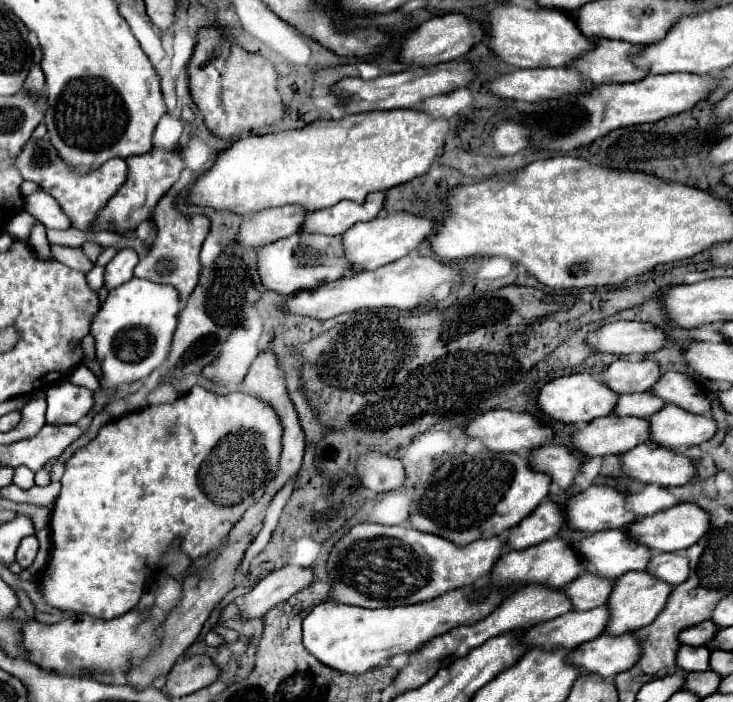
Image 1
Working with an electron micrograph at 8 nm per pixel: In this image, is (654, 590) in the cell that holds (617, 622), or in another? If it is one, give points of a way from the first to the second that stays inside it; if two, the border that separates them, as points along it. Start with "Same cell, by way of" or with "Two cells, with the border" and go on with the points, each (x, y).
Same cell, by way of (626, 616), (630, 604)

